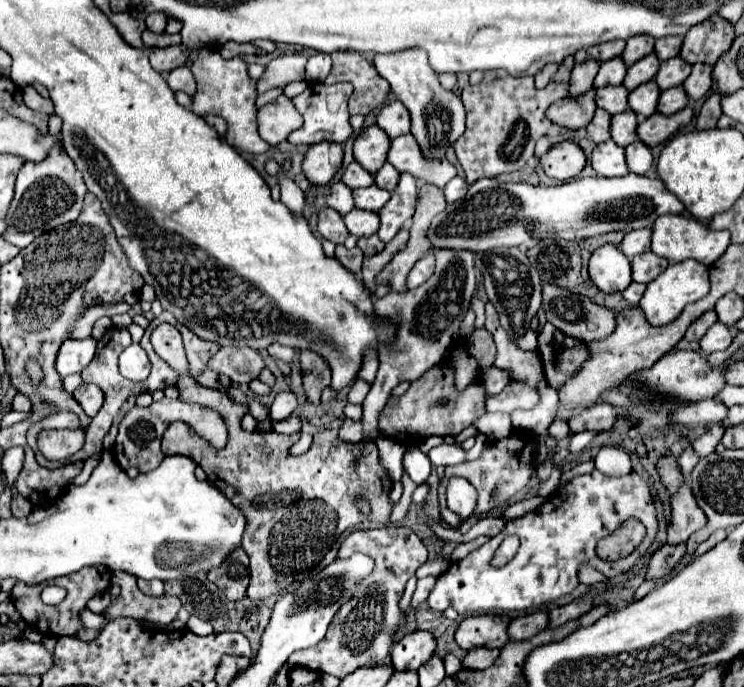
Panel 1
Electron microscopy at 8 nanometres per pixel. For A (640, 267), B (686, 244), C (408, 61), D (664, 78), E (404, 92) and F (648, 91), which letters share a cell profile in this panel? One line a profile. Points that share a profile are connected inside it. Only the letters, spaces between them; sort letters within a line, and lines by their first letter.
A
B
C E
D
F

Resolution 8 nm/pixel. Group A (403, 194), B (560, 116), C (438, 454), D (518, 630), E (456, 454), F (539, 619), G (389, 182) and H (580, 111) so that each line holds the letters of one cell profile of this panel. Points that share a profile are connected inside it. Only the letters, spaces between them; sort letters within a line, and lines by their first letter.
A
B H
C E
D F
G

